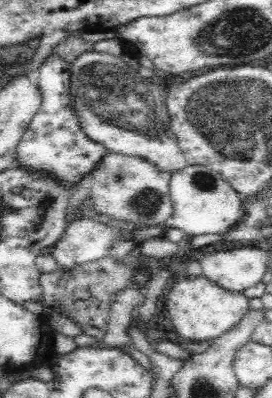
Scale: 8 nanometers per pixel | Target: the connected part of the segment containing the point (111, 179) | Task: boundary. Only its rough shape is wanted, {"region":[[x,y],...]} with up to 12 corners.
{"region":[[106,150],[87,183],[93,210],[140,229],[172,214],[171,174]]}

